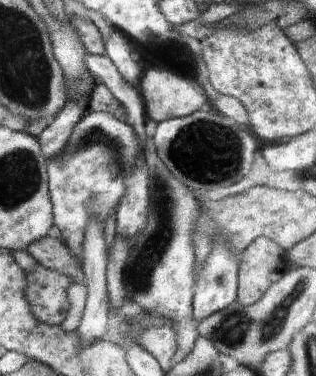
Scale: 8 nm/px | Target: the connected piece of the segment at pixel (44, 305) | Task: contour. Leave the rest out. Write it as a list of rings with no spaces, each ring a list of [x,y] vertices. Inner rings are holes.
[[[40,264],[34,271],[29,272],[28,289],[25,290],[26,299],[28,299],[29,305],[32,306],[32,312],[40,321],[49,326],[61,325],[70,307],[67,289],[71,283],[74,283],[74,281],[69,275],[55,269],[46,269]]]

